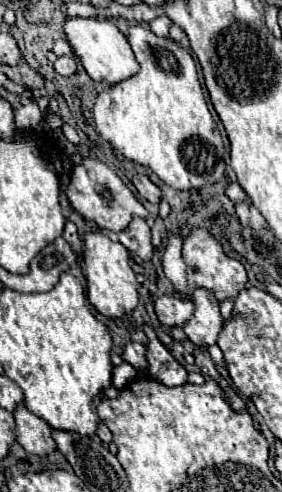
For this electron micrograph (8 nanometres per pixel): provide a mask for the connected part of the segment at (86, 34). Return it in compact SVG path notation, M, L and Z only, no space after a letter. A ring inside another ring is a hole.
M66 18L66 40L72 46L72 50L82 58L84 70L92 76L96 82L108 82L118 84L122 80L132 78L138 72L138 62L134 58L134 52L128 44L128 38L110 22L110 20L98 20L98 18Z

